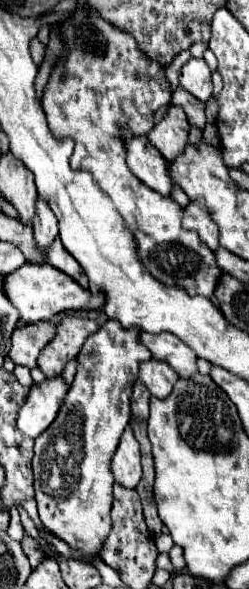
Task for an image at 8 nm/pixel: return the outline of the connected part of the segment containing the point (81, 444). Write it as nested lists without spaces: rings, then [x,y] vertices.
[[[107,320],[79,352],[77,374],[71,384],[71,390],[59,410],[59,416],[53,424],[35,440],[35,456],[33,456],[33,472],[35,472],[35,500],[39,506],[39,518],[43,526],[61,538],[69,548],[73,548],[75,560],[93,562],[99,558],[99,550],[107,540],[111,530],[111,502],[113,502],[113,474],[111,474],[111,458],[115,454],[119,436],[123,428],[129,424],[129,396],[133,390],[133,382],[139,374],[139,364],[151,358],[151,352],[145,346],[139,346],[139,328],[123,328],[115,320]]]

